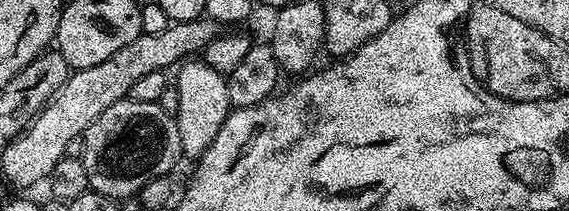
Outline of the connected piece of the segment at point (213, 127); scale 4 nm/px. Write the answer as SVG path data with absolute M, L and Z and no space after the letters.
M203 59L185 60L175 73L174 87L178 91L178 111L174 116L178 123L180 152L185 158L199 159L214 143L214 135L218 135L222 123L233 108L228 94L228 82L225 74L214 71L214 67L207 65Z

